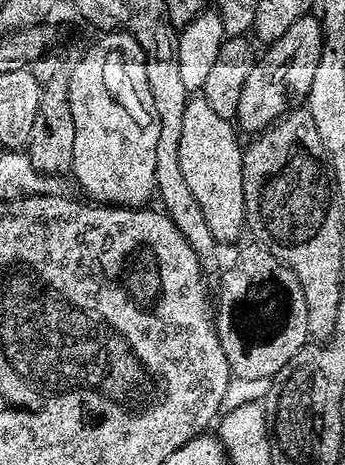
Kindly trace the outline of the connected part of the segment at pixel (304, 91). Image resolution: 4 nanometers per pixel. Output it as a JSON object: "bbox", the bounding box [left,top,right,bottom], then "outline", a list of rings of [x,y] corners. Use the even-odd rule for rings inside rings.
{"bbox":[237,16,321,136],"outline":[[[311,16],[296,20],[279,39],[269,43],[267,50],[270,51],[255,61],[252,72],[248,72],[248,80],[244,83],[244,92],[240,92],[237,125],[242,125],[248,135],[254,136],[282,114],[305,103],[315,78],[316,67],[319,66],[321,48],[321,24]]]}

